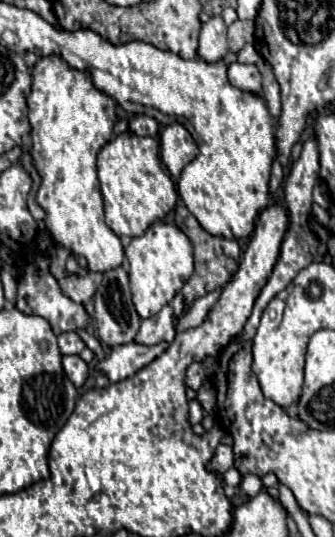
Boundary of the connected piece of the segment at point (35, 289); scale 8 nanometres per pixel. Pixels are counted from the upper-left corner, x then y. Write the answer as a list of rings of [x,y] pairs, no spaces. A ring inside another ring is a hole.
[[[33,255],[33,259],[35,261],[27,261],[25,275],[17,283],[17,309],[25,315],[37,315],[37,317],[43,317],[45,321],[49,321],[51,331],[55,335],[61,335],[67,331],[77,331],[77,329],[87,329],[89,315],[87,315],[85,307],[73,303],[71,299],[67,299],[61,293],[57,281],[49,273],[49,259],[41,257],[41,255]]]

